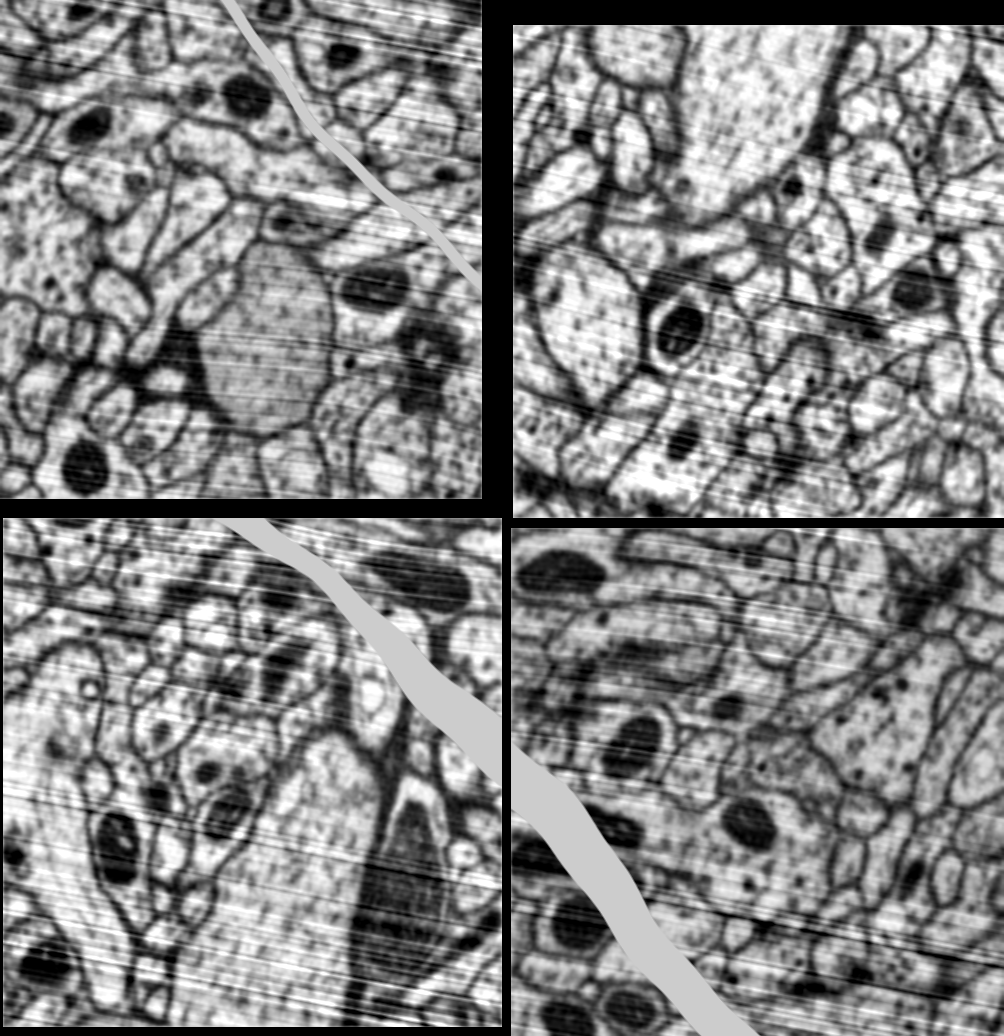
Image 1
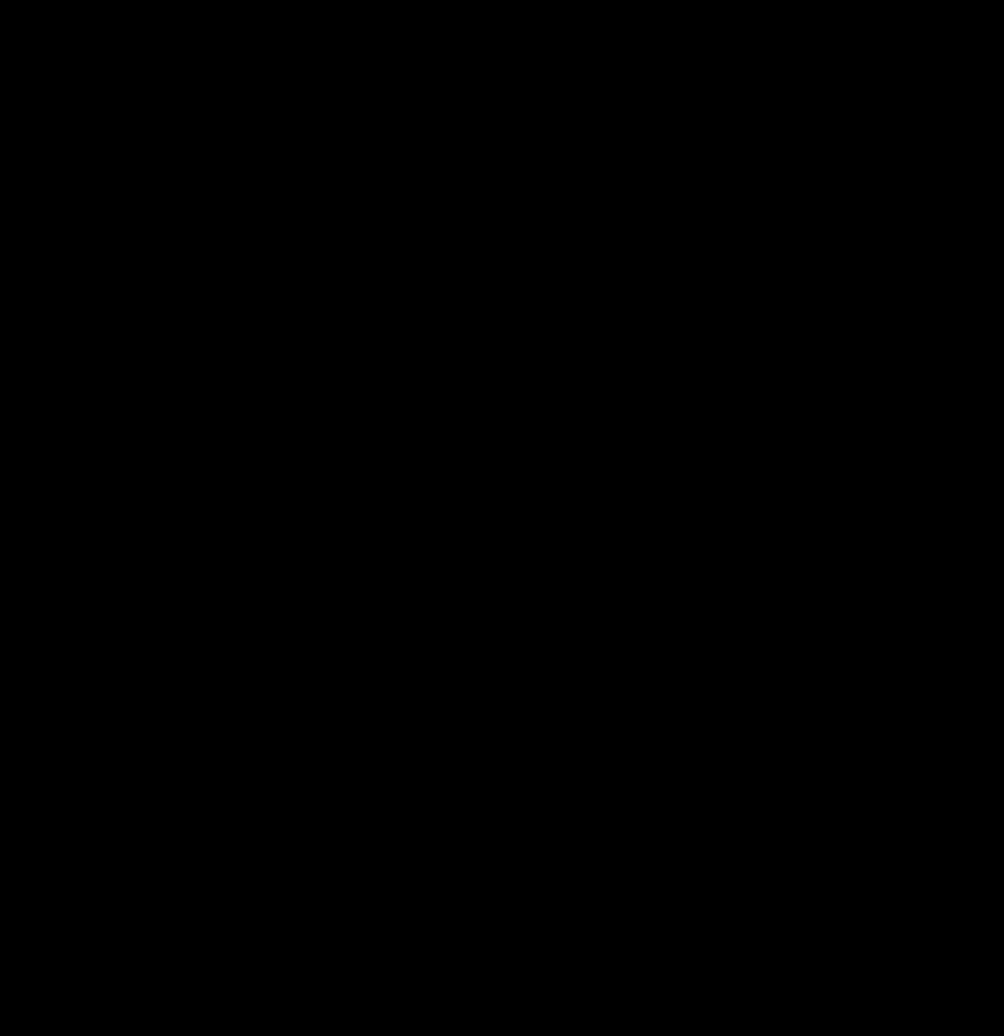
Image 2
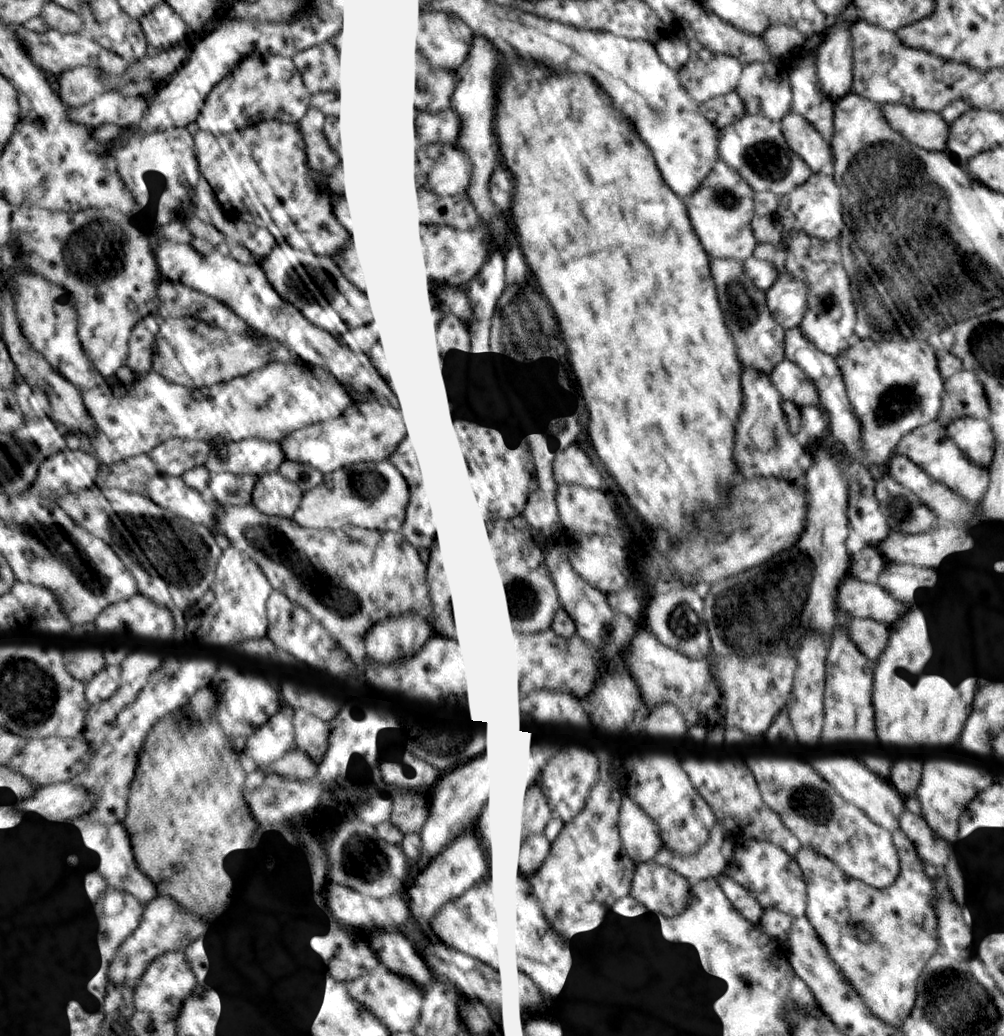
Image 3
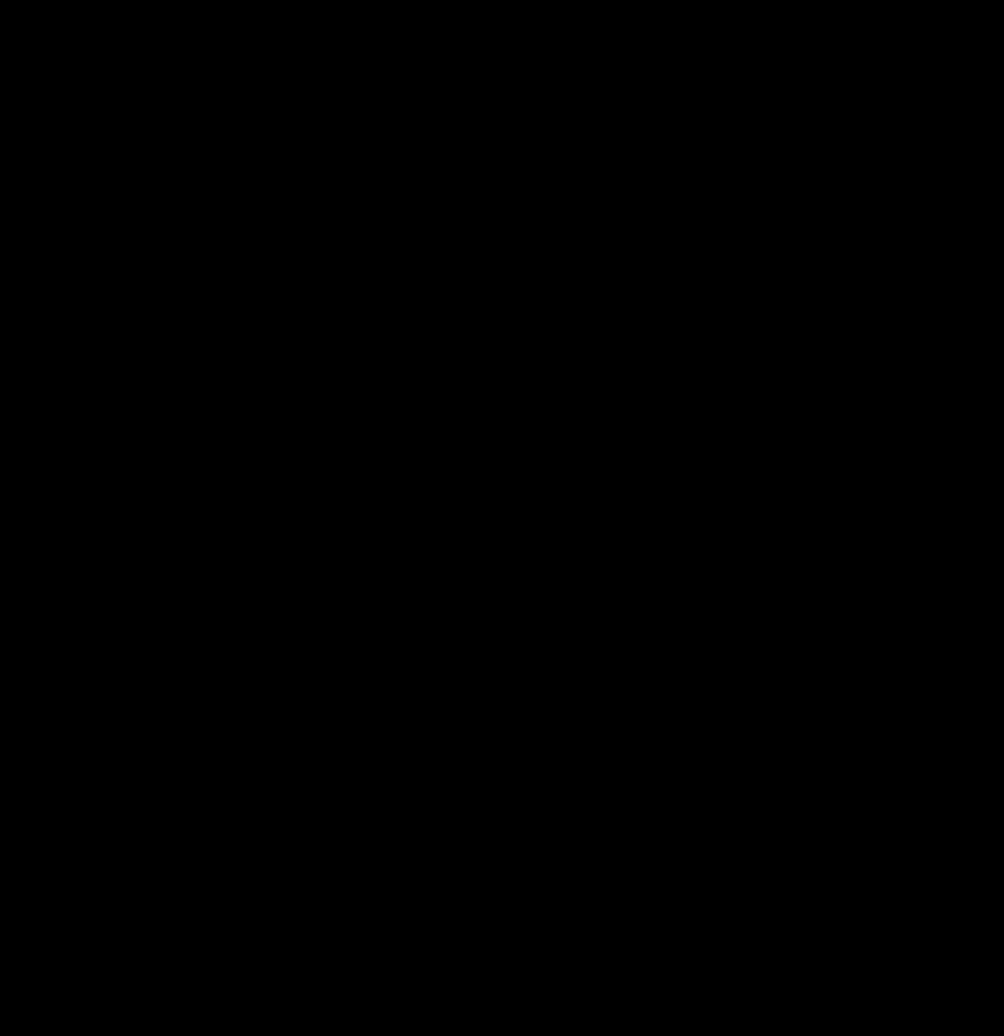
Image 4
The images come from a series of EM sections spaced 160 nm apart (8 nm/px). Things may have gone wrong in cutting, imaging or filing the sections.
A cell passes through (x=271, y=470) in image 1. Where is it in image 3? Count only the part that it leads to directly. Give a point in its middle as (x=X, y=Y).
(x=150, y=1035)

